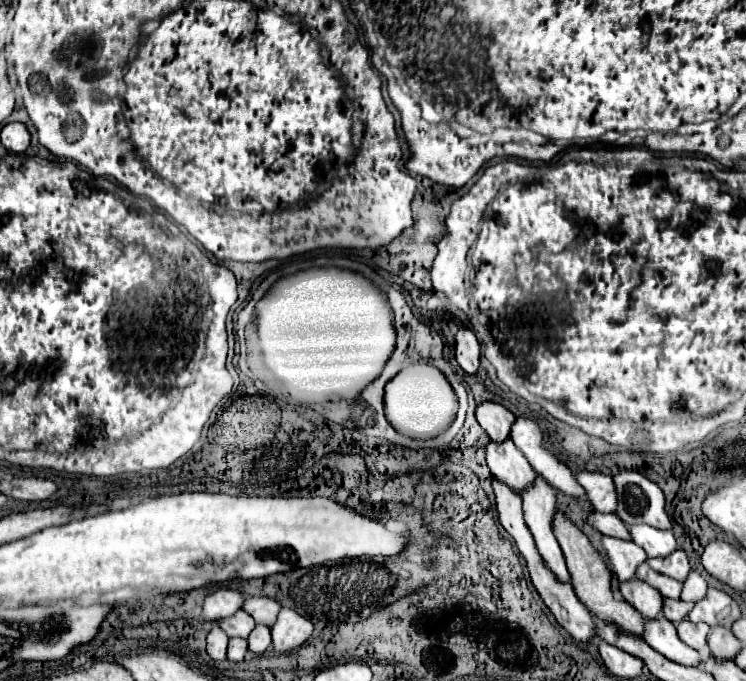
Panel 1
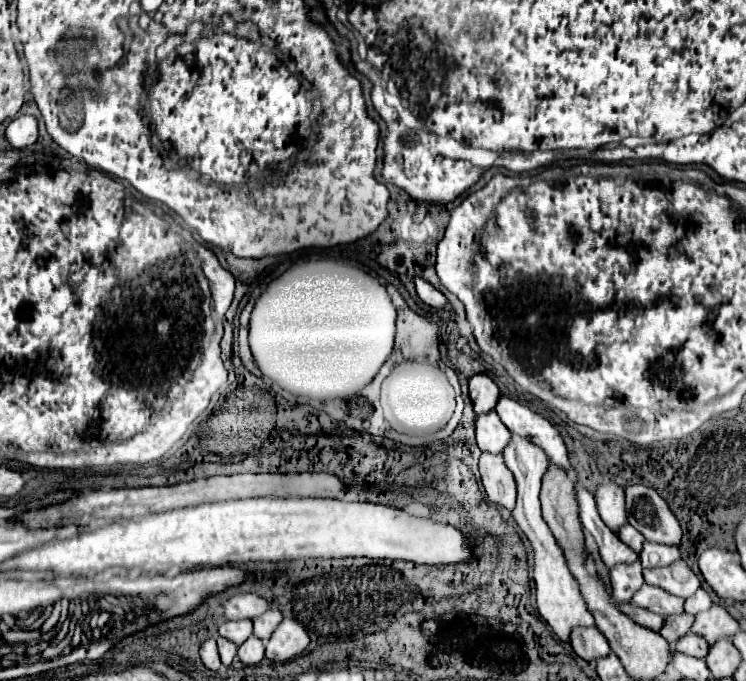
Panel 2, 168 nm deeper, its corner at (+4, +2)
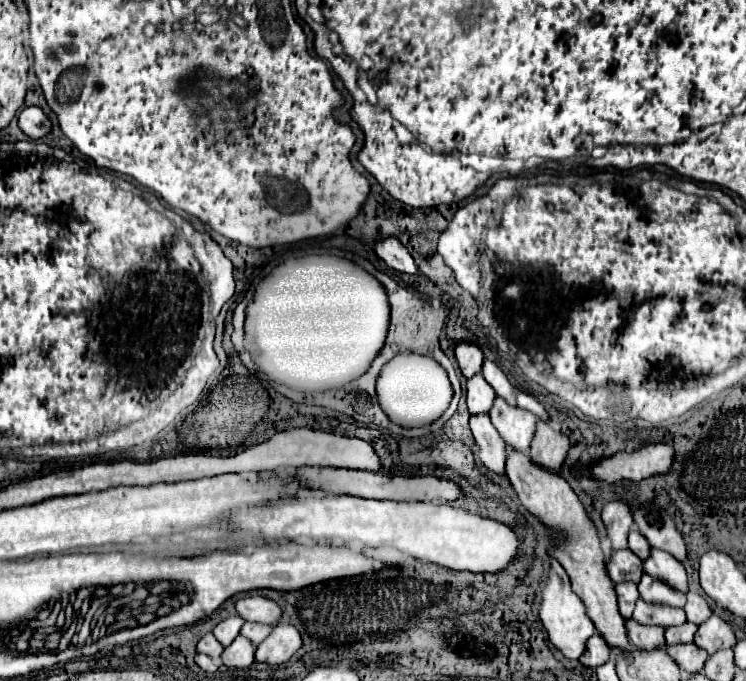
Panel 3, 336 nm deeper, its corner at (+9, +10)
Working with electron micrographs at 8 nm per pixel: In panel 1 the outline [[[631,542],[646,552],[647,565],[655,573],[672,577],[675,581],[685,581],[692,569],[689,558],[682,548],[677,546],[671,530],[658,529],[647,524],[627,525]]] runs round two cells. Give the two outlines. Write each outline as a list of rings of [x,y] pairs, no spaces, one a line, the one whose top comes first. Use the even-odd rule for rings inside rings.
[[[647,524],[627,525],[631,542],[646,552],[647,558],[664,558],[679,548],[671,530],[658,529]]]
[[[680,547],[664,558],[647,558],[645,561],[655,573],[664,574],[680,582],[685,581],[692,569],[689,558]]]

